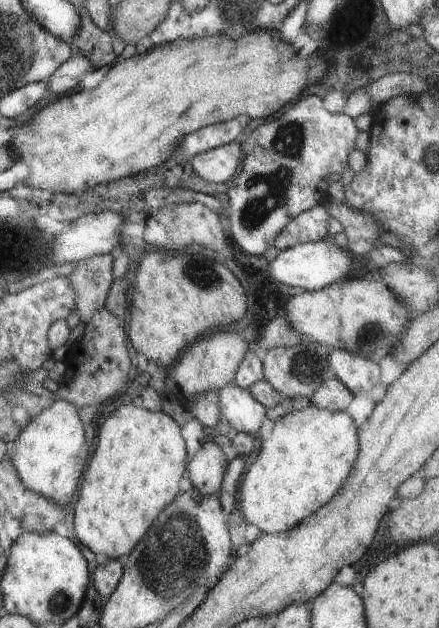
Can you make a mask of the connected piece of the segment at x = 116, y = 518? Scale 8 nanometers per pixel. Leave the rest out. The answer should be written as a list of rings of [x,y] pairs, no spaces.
[[[135,403],[120,405],[101,423],[96,433],[96,449],[86,463],[82,481],[76,491],[73,531],[76,539],[96,555],[106,555],[108,560],[122,561],[142,539],[159,513],[178,495],[178,481],[186,469],[187,451],[176,424],[164,412],[145,410]]]

